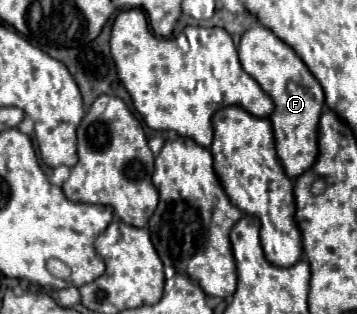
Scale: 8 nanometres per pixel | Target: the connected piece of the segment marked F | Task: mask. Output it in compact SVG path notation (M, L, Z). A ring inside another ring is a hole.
M256 24L244 32L238 44L240 64L250 74L260 88L272 98L274 112L270 114L270 122L274 128L276 154L288 178L298 178L306 172L316 156L318 156L318 118L324 106L324 92L318 80L310 74L306 64L296 56L296 52L286 46L280 38L276 38L268 28ZM254 28L254 30L252 30Z

